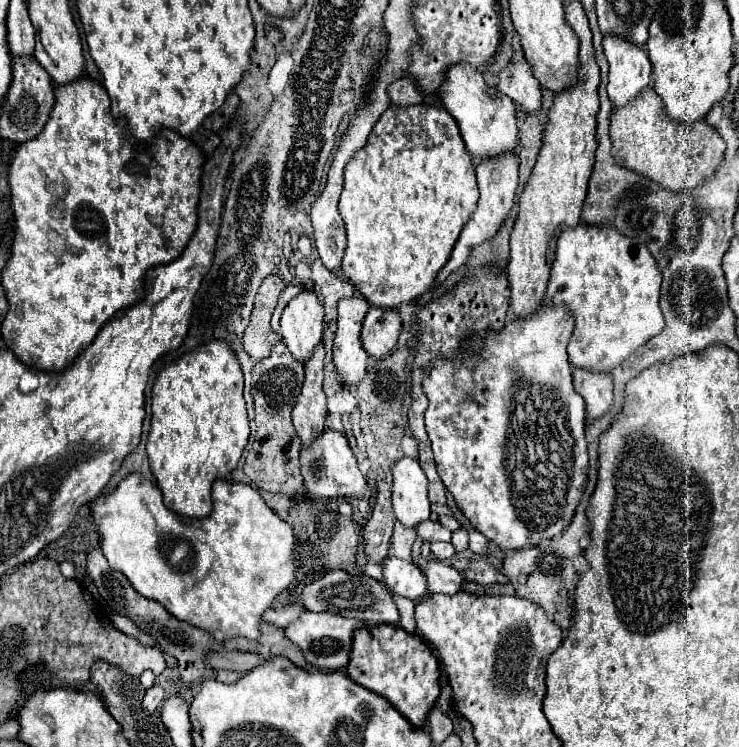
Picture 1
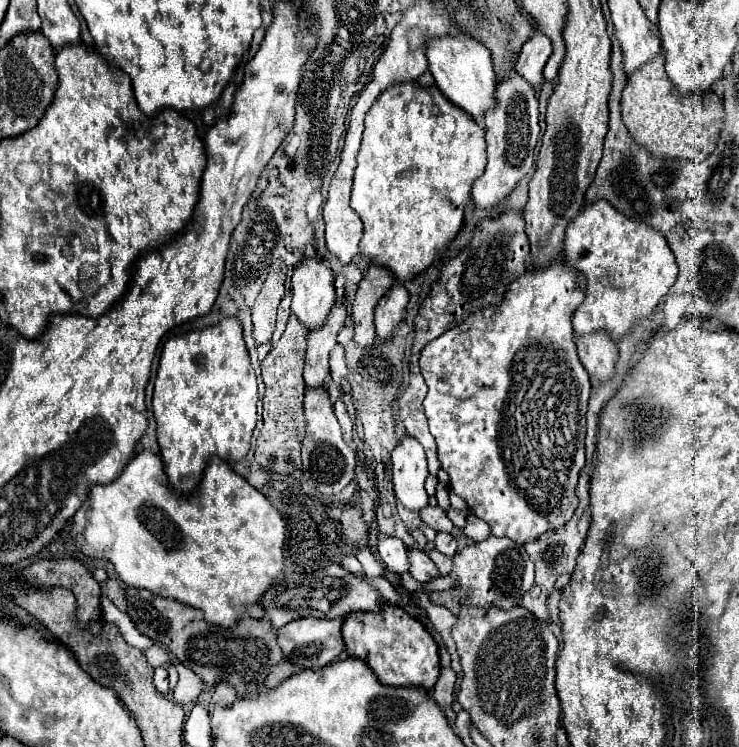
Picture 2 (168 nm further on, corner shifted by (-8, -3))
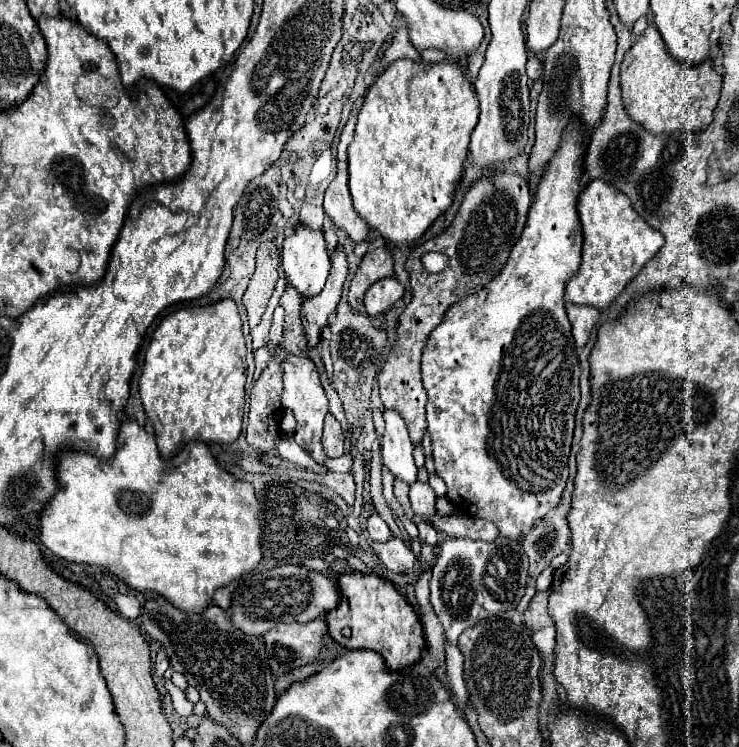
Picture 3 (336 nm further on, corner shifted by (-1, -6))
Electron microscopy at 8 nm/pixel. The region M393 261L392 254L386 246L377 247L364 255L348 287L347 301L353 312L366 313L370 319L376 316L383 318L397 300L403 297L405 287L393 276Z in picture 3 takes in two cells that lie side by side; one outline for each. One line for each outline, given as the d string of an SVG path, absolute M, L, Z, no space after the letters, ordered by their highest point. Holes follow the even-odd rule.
M386 246L377 247L364 255L348 287L347 301L353 312L366 313L365 292L378 280L393 276L393 261L392 254Z
M390 276L388 278L382 278L373 284L364 296L364 310L369 318L376 318L384 316L394 304L403 297L405 287L399 281Z

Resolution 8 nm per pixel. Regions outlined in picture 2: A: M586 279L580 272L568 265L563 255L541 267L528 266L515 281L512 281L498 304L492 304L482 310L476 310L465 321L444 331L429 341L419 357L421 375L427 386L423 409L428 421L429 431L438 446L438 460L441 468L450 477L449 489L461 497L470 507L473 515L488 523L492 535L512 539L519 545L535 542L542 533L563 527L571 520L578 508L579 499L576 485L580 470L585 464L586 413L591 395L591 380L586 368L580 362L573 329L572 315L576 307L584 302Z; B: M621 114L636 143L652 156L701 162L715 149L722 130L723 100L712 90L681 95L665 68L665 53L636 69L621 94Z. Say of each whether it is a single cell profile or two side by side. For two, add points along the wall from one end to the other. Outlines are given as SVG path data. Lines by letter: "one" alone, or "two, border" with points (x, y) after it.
A: one
B: one

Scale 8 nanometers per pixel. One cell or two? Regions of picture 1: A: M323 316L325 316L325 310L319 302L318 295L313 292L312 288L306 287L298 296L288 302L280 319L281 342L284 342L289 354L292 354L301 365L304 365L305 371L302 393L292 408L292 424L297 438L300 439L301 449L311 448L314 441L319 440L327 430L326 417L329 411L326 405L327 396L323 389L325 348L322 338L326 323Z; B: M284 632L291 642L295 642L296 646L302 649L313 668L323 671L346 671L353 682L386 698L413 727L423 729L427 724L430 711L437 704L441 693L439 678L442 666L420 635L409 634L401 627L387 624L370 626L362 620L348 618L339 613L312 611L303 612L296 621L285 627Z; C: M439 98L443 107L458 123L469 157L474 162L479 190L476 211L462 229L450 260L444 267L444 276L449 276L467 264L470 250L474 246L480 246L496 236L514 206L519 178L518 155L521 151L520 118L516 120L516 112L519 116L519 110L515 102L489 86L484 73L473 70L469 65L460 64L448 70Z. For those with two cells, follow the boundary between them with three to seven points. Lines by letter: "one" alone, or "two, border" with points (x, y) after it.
A: two, border (322, 343), (315, 349), (306, 365)
B: two, border (370, 626), (360, 628), (354, 634), (349, 661), (345, 670)
C: two, border (517, 156), (511, 155), (503, 156), (500, 159), (482, 160), (475, 167)

